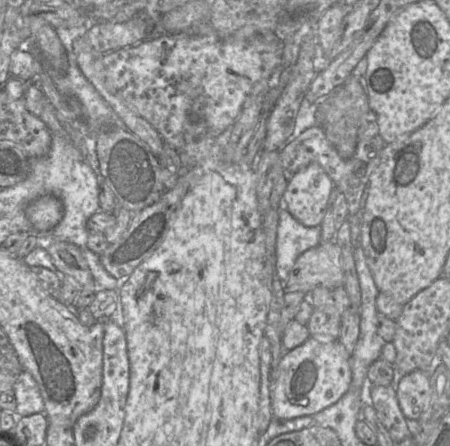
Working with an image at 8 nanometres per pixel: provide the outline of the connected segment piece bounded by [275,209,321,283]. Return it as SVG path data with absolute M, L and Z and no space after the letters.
M281 209L275 244L275 267L278 279L285 283L297 258L306 250L320 244L320 226L307 227L288 211Z

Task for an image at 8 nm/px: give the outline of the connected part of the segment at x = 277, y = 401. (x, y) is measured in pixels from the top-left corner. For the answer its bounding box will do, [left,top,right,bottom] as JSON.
[270,338,352,419]

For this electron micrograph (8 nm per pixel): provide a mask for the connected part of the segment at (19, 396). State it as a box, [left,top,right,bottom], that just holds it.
[12,371,45,417]

